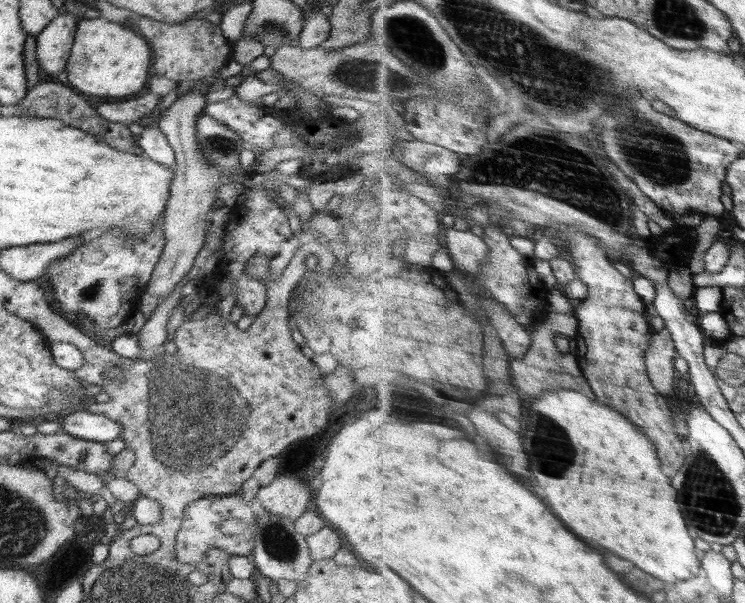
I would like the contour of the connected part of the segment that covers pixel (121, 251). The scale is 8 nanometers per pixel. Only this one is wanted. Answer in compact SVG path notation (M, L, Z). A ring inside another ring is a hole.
M153 224L152 232L147 232L144 237L128 237L118 230L110 230L104 232L102 236L98 236L92 242L84 242L82 246L78 246L70 256L64 259L52 261L45 270L46 278L50 280L50 286L54 290L55 304L59 313L84 313L85 317L90 318L94 323L95 333L98 329L108 330L109 328L118 328L126 324L126 308L130 304L130 290L138 290L145 292L147 282L150 280L152 271L156 266L157 260L160 259L164 246L166 244L166 236L161 226Z

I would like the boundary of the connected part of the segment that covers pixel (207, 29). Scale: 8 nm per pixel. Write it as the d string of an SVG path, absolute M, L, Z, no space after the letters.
M140 18L138 28L152 48L156 74L183 86L193 85L196 80L206 76L218 76L219 70L232 59L232 43L223 35L220 26L205 19L162 24L156 20Z

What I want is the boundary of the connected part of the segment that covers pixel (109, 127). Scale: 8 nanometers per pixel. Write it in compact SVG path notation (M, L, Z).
M38 82L25 97L17 104L20 108L20 116L36 118L55 118L72 128L80 128L106 144L112 144L112 148L120 148L121 151L134 153L136 136L132 135L128 126L124 123L116 123L102 118L95 107L92 108L84 98L74 94L70 88L66 88L62 82Z

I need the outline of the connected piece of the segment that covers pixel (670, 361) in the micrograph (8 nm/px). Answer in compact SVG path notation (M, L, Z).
M665 328L653 336L651 347L647 350L647 367L656 388L667 397L674 394L676 380L675 361L679 356L671 330Z

